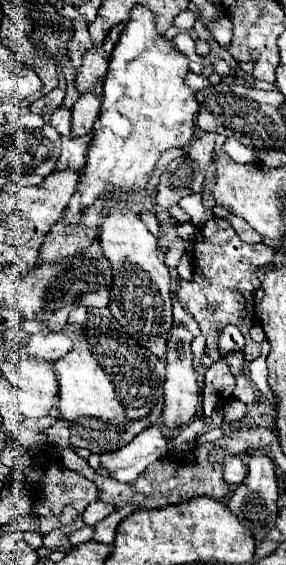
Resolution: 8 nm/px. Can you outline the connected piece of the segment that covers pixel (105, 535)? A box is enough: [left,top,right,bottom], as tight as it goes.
[93,506,137,546]

